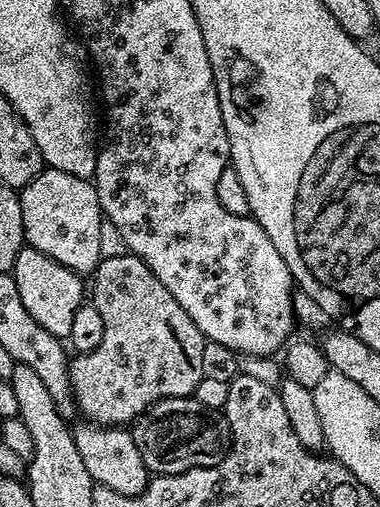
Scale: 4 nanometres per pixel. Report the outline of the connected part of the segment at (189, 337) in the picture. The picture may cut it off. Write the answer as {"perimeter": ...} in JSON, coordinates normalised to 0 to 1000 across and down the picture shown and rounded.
{"perimeter":[[[279,501],[255,521],[255,533],[242,544],[242,550],[247,548],[245,558],[239,550],[239,594],[250,602],[250,609],[261,609],[261,625],[271,625],[271,673],[261,673],[261,680],[250,680],[250,688],[205,698],[182,720],[182,742],[192,761],[192,793],[203,797],[205,813],[232,832],[263,834],[271,842],[329,842],[347,836],[400,795],[416,795],[424,787],[484,787],[505,781],[508,769],[524,759],[524,751],[539,746],[534,736],[534,680],[545,671],[539,663],[524,657],[513,633],[503,633],[503,625],[492,625],[492,617],[482,617],[482,602],[471,602],[471,594],[461,594],[461,586],[450,586],[450,578],[439,578],[439,562],[429,562],[429,554],[418,554],[418,546],[408,546],[408,538],[397,538],[397,531],[387,531],[387,523],[363,503],[316,501]]]}

